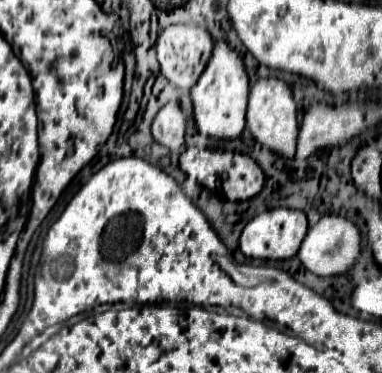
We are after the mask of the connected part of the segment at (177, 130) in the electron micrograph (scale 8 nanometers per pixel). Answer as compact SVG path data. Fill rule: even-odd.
M168 103L158 111L152 123L152 135L160 145L168 147L170 151L180 151L184 147L186 117L180 103Z

